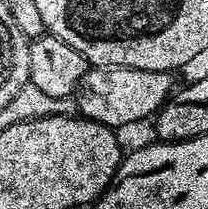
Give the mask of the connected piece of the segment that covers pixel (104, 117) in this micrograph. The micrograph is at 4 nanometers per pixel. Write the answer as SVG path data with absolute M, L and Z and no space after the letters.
M95 66L87 69L76 91L77 113L93 122L111 128L130 126L133 122L153 119L161 106L166 103L176 83L164 70L141 70L123 66Z

